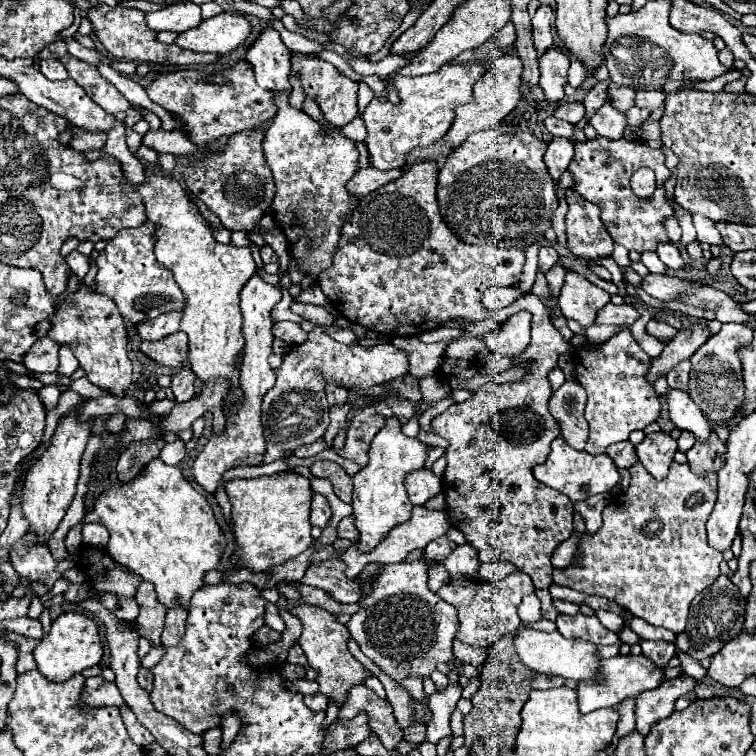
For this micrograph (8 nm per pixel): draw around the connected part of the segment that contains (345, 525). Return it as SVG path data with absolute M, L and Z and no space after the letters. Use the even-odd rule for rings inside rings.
M346 516L340 524L338 524L338 536L340 538L348 538L350 542L356 542L360 538L358 528L354 526L354 516Z

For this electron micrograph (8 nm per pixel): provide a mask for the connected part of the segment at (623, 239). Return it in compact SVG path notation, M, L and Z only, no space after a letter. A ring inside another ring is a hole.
M598 136L594 140L588 140L586 144L576 142L576 154L570 162L570 170L576 174L576 190L582 194L582 198L600 208L600 220L606 226L608 234L614 238L614 242L640 254L646 250L656 250L658 242L668 242L660 220L674 216L674 212L662 192L664 178L668 178L670 174L664 164L662 150L652 150L642 142L630 142L624 138L612 142ZM642 166L652 168L658 180L658 190L650 200L640 200L630 190L630 178Z

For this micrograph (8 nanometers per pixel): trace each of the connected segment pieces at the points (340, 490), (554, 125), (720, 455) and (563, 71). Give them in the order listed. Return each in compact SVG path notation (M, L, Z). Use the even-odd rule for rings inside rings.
M316 460L310 464L310 472L314 476L328 478L334 486L334 494L342 502L346 502L346 504L352 502L352 476L348 476L340 464L330 462L330 460Z
M548 116L548 118L544 120L544 124L546 124L546 128L548 128L548 132L550 132L552 136L572 138L572 134L574 134L574 124L564 122L564 120L556 118L556 116Z
M712 424L712 432L704 442L696 442L688 452L688 464L700 472L716 472L724 466L726 458L726 442L718 438L718 424Z
M548 48L546 54L540 58L540 88L544 90L544 96L548 102L558 102L560 98L564 98L564 86L568 82L566 74L568 74L568 66L570 66L570 58L566 52L556 50L556 48Z

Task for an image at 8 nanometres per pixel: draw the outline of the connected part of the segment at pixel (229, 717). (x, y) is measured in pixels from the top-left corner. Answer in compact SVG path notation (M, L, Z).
M229 712L222 720L222 748L228 748L234 741L236 734L240 728L240 718L236 712Z

